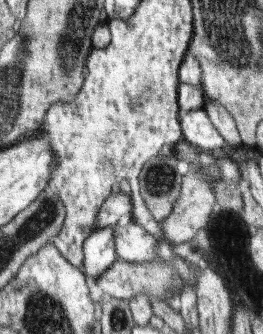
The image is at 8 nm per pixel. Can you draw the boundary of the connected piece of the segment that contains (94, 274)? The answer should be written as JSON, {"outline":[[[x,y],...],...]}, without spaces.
{"outline":[[[131,214],[124,216],[116,225],[109,227],[95,228],[92,234],[87,238],[83,246],[85,252],[85,261],[83,261],[83,272],[87,282],[97,280],[103,276],[109,267],[117,261],[118,256],[115,252],[114,229],[117,226],[126,226],[133,221]]]}

